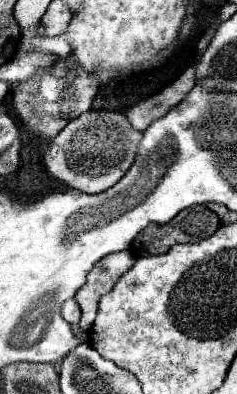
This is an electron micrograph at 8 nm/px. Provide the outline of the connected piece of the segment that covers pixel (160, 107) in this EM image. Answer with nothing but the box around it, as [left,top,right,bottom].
[126,65,196,131]

